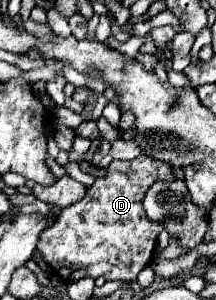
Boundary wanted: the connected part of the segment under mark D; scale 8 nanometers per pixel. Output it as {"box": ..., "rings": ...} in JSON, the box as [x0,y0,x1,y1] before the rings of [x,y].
{"box":[41,154,175,282],"rings":[[[141,154],[129,162],[113,160],[107,168],[107,174],[99,176],[93,182],[93,186],[87,190],[85,198],[63,208],[63,212],[59,214],[55,224],[41,234],[41,254],[43,254],[45,262],[53,268],[53,272],[59,272],[59,278],[65,282],[69,282],[69,280],[77,282],[85,276],[91,276],[91,278],[105,276],[105,280],[137,280],[137,274],[149,266],[149,262],[153,258],[151,254],[157,244],[157,236],[165,228],[163,224],[157,224],[147,218],[147,214],[143,210],[143,198],[155,182],[173,182],[173,180],[175,180],[175,174],[173,174],[171,166],[167,166],[155,158]]]}

